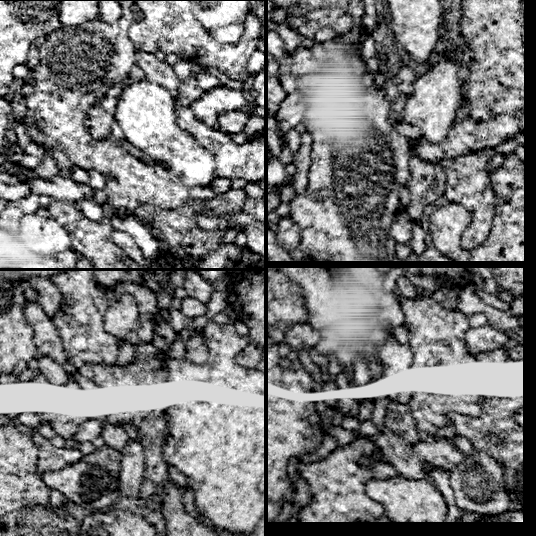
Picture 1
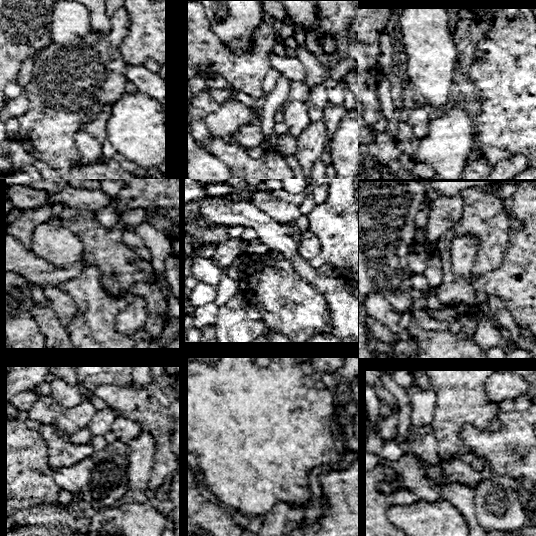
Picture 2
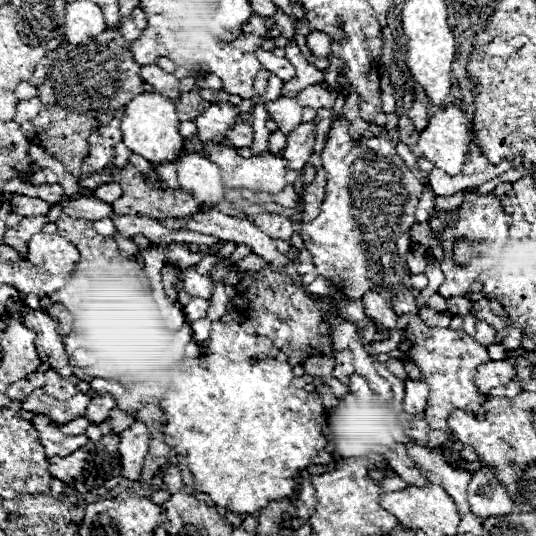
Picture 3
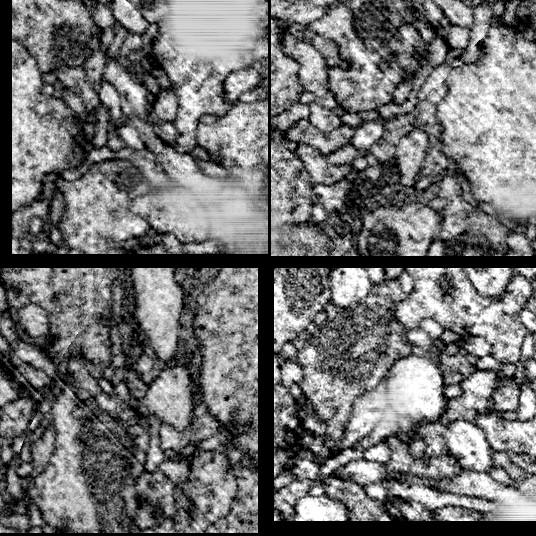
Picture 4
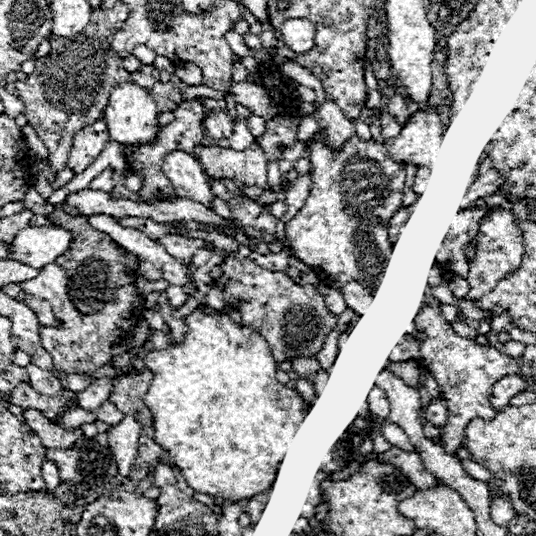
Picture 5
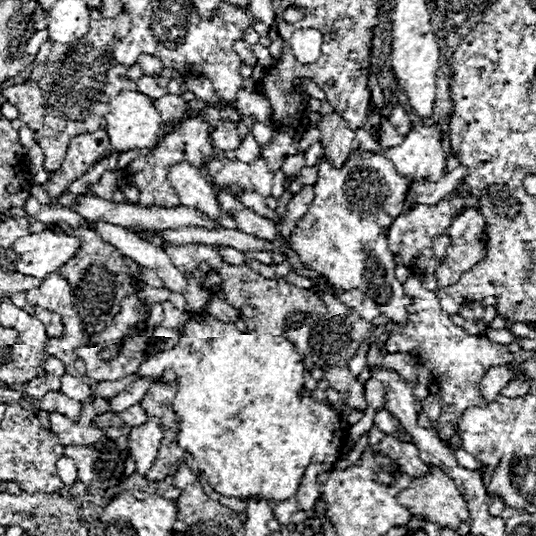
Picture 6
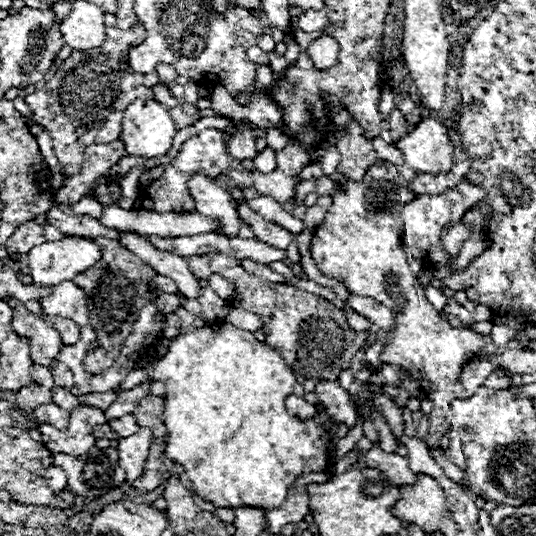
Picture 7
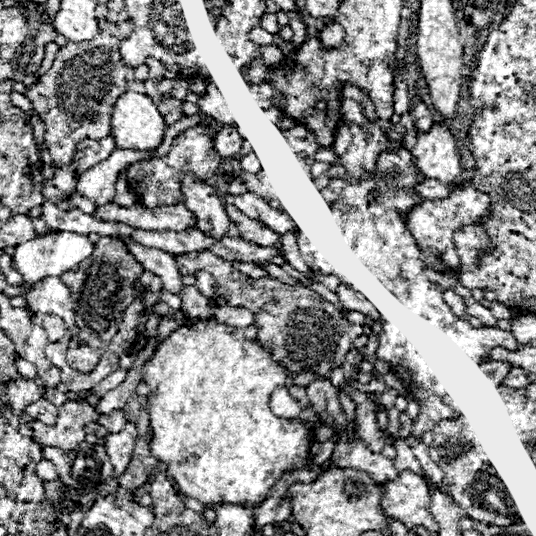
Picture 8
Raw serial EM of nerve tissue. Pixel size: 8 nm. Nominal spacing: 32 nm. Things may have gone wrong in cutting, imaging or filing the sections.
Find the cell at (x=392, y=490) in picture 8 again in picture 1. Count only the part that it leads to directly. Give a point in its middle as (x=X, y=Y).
(x=419, y=504)

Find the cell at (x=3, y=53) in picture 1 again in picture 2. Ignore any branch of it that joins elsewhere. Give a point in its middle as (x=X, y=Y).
(x=5, y=34)

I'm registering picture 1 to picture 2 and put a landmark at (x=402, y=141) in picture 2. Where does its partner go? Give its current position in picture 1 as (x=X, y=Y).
(x=387, y=101)

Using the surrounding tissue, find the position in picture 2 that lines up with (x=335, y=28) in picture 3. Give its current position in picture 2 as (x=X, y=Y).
(x=344, y=29)

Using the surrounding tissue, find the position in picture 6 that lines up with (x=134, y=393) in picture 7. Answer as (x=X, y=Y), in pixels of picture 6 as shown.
(x=145, y=382)

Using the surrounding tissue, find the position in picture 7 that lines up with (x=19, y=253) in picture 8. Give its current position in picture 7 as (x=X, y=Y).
(x=31, y=258)

